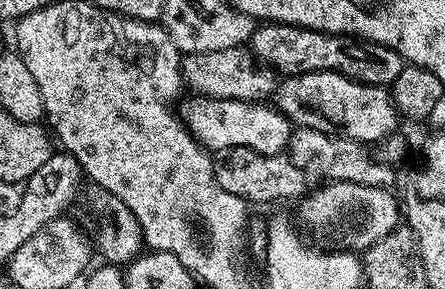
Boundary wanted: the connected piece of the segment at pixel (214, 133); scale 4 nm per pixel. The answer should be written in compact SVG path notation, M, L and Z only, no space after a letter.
M199 95L191 96L190 99L184 106L179 106L178 116L192 132L192 138L209 151L250 149L258 154L279 156L288 146L292 124L275 106L263 102L214 99Z

